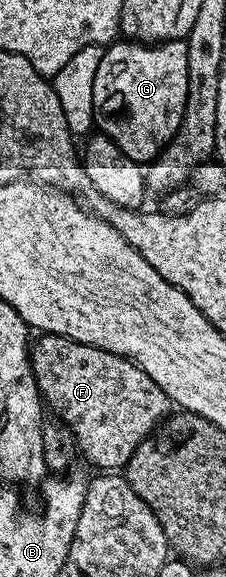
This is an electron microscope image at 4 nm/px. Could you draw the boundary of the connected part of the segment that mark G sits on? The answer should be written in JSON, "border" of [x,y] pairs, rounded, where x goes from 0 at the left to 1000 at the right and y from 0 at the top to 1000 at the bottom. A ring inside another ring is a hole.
{"border":[[[535,68],[460,87],[420,125],[420,217],[584,279],[655,282],[712,267],[810,206],[823,172],[827,81],[814,69],[611,75]]]}

